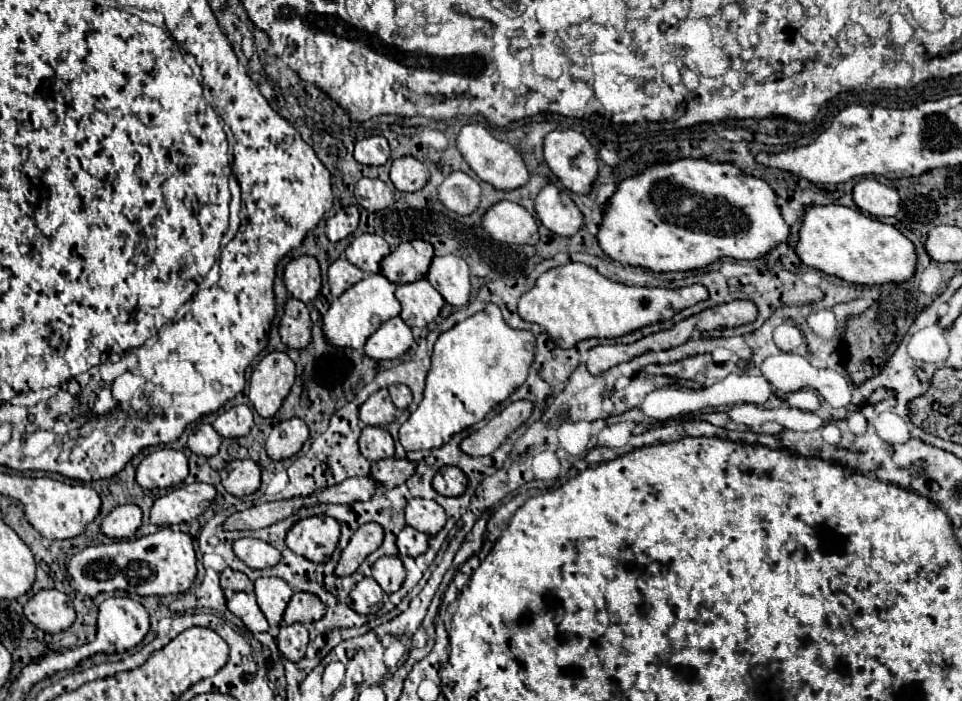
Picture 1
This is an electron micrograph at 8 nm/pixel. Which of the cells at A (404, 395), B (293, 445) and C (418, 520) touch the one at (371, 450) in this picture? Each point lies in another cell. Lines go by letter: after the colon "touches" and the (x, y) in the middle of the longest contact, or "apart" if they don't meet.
A: apart
B: apart
C: apart

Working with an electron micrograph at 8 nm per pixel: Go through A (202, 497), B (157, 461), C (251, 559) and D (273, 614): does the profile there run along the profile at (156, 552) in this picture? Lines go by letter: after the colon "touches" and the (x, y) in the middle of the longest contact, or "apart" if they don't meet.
A: touches (170, 525)
B: apart
C: apart
D: apart

